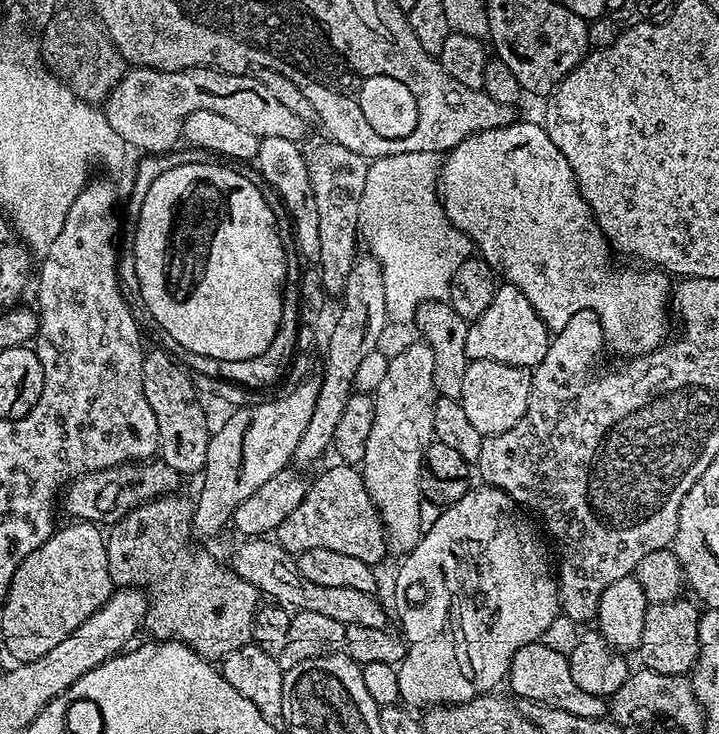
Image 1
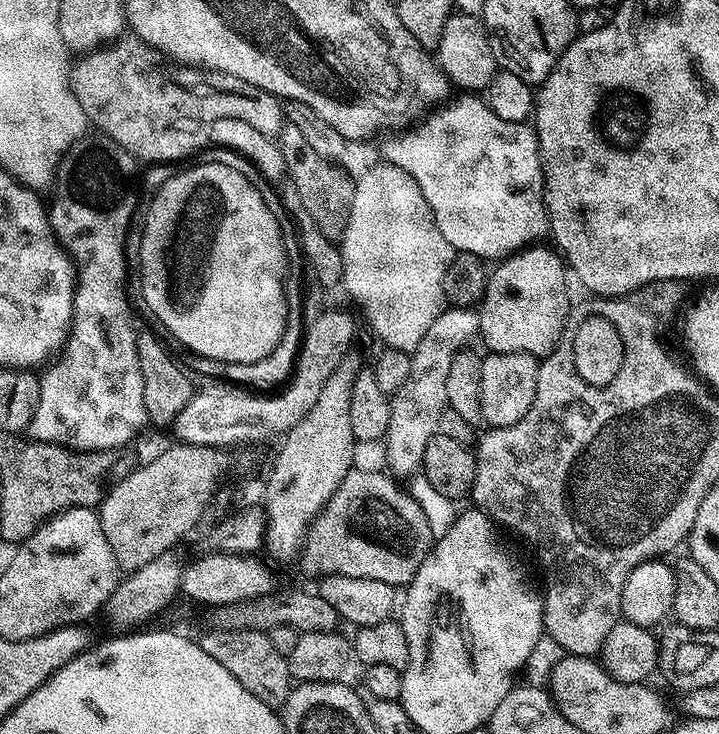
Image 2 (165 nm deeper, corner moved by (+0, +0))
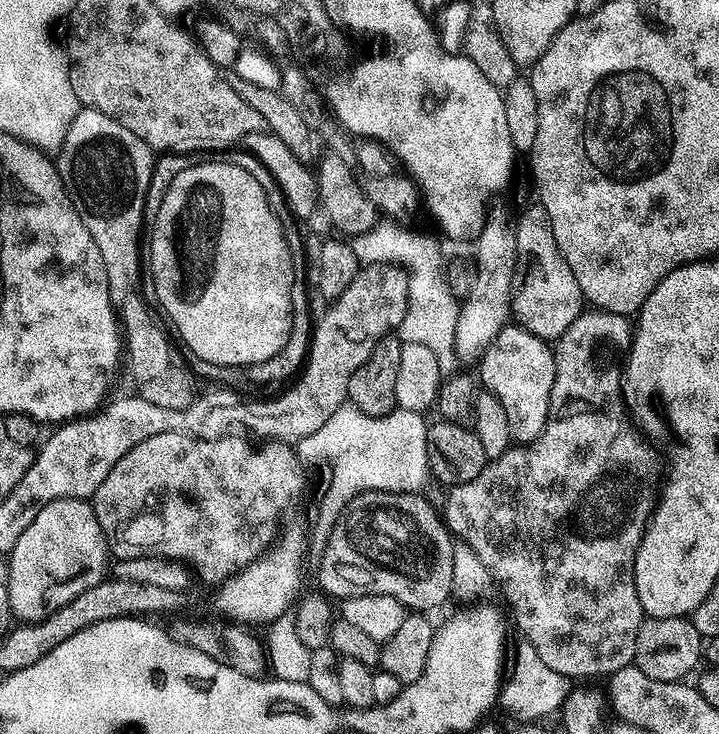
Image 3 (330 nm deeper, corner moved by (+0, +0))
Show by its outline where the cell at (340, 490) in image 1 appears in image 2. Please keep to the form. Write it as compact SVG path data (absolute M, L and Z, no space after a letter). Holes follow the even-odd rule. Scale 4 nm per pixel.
M353 470L346 474L346 478L342 478L342 482L338 486L338 490L334 490L331 498L324 503L324 509L316 515L312 523L308 525L308 534L304 537L304 547L300 549L298 557L298 565L308 576L316 576L315 578L323 578L326 576L349 576L350 578L374 578L381 580L393 586L407 586L414 578L414 574L424 564L425 558L432 550L434 543L434 535L432 536L432 524L428 521L428 516L424 513L424 508L412 496L407 496L394 481L391 475L383 476L380 472L359 472Z

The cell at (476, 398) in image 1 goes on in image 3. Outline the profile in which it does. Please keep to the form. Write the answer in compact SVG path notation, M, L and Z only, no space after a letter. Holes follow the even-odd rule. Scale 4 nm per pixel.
M505 326L496 333L489 348L483 349L480 380L485 389L502 402L510 434L517 445L533 444L542 434L550 410L550 390L554 386L556 354L549 341L530 334L519 326Z

